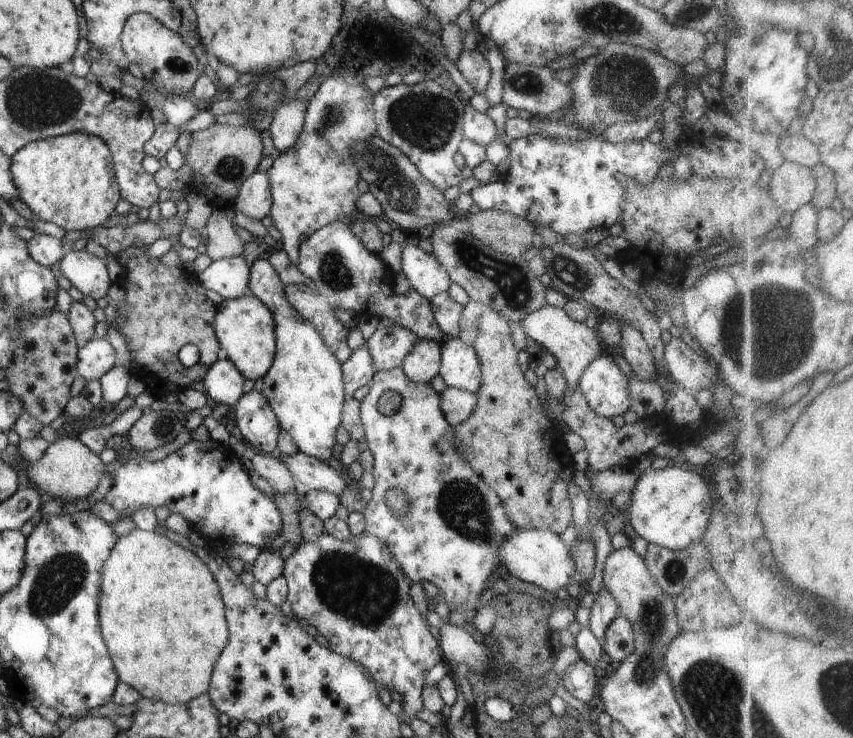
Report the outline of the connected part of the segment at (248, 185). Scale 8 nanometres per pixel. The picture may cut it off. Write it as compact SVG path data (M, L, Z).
M256 171L240 185L234 209L257 221L269 216L271 192L267 172Z

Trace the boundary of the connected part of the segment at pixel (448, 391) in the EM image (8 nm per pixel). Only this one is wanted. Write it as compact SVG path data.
M446 387L439 395L444 418L453 427L464 422L464 419L468 418L472 411L475 411L477 398L474 393L454 387Z

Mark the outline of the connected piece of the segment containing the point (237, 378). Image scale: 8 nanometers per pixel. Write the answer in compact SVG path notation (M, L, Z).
M216 359L201 381L203 392L212 403L235 405L243 395L246 379L228 359Z

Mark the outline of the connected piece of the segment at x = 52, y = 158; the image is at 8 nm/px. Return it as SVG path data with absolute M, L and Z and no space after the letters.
M68 133L29 142L11 156L9 168L19 199L38 216L64 230L100 227L121 199L112 153L97 136Z

